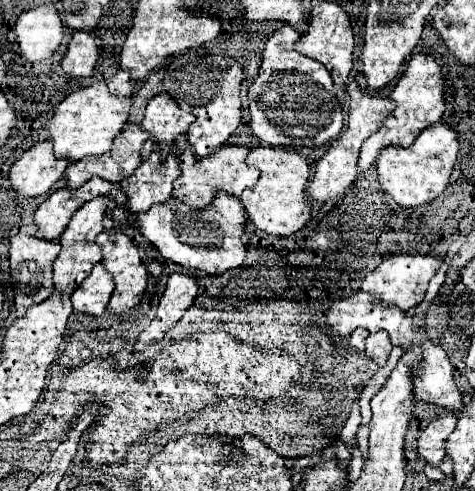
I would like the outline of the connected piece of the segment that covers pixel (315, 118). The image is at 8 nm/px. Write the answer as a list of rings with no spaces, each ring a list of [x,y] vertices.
[[[283,23],[265,41],[259,75],[249,87],[249,115],[251,115],[249,127],[251,133],[255,133],[255,137],[269,147],[283,147],[283,149],[319,147],[339,137],[343,129],[341,103],[335,97],[331,75],[321,63],[293,49],[293,45],[299,39],[301,35],[289,23]]]

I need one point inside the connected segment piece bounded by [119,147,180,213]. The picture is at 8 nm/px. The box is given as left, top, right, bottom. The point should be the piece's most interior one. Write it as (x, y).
(153, 181)

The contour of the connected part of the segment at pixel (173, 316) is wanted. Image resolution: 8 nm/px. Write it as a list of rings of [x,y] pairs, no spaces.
[[[181,273],[169,275],[165,293],[163,293],[159,307],[157,307],[157,315],[151,321],[151,325],[135,341],[133,353],[143,351],[151,343],[161,341],[163,335],[181,319],[185,309],[191,307],[195,295],[197,295],[197,283],[195,283],[193,277],[181,275]]]

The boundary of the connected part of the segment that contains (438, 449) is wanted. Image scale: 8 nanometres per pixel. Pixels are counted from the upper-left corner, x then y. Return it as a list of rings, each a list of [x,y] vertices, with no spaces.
[[[445,415],[429,423],[423,429],[421,437],[417,439],[417,449],[421,459],[425,459],[431,465],[437,465],[445,457],[445,441],[453,433],[455,425],[457,425],[455,415]]]

